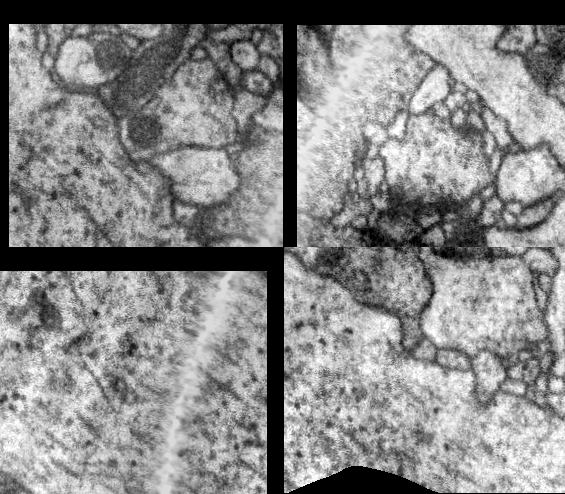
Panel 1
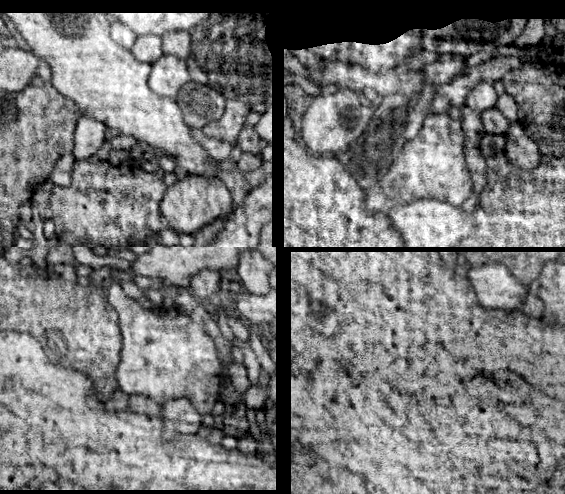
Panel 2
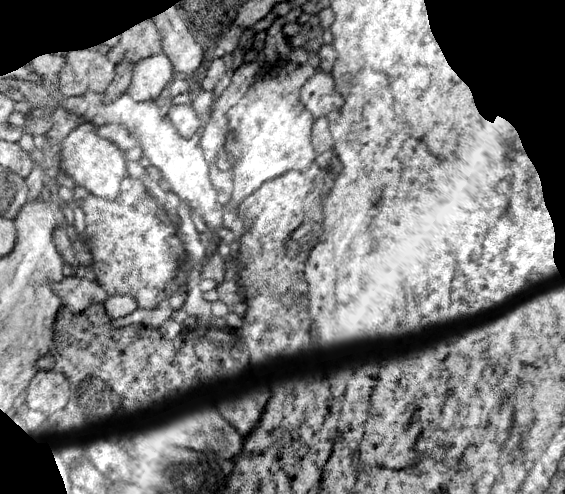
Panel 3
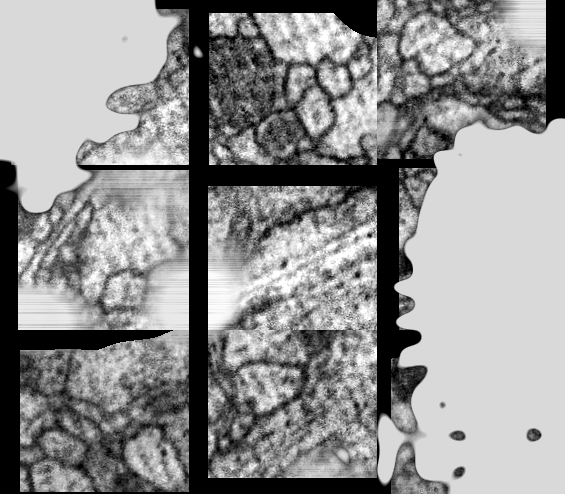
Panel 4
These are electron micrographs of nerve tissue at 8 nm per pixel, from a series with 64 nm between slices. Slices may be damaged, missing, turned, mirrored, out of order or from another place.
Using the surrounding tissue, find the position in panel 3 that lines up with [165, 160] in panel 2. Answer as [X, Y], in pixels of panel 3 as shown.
[69, 204]

